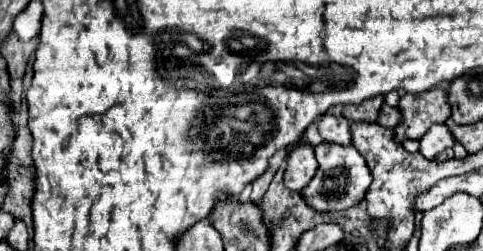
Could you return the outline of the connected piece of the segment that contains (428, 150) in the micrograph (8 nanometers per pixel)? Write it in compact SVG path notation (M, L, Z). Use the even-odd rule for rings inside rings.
M433 125L423 137L421 137L421 147L419 153L427 159L435 159L437 153L449 149L455 145L455 139L451 137L451 131L447 125Z

